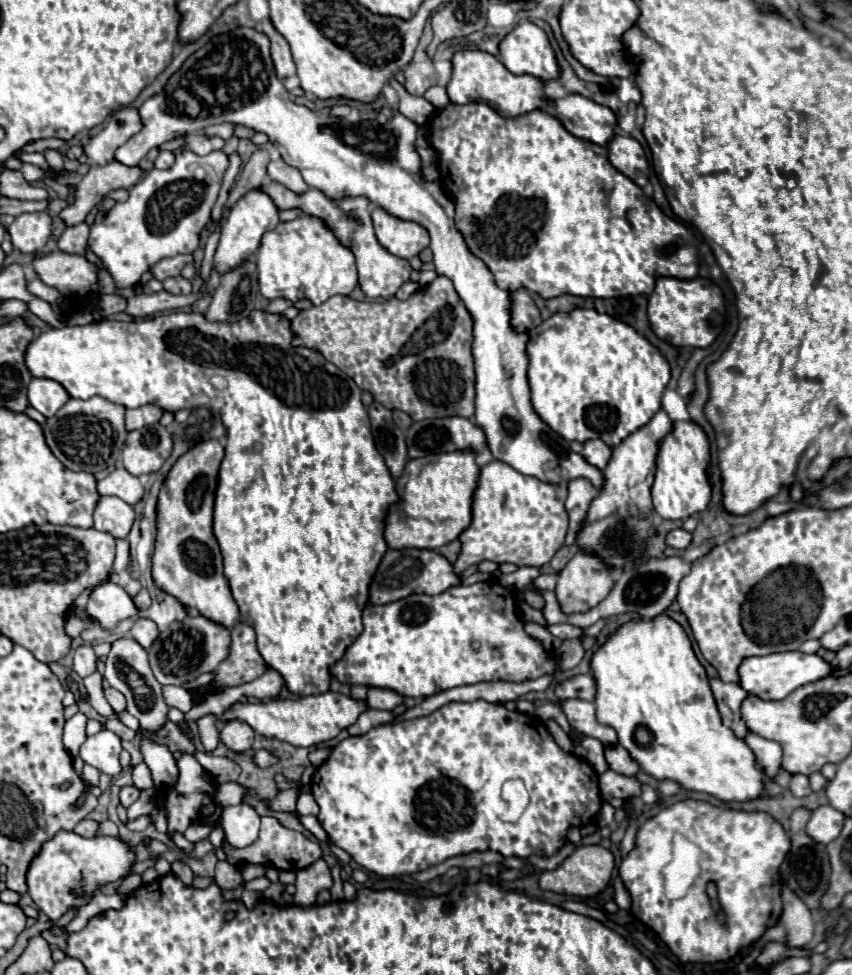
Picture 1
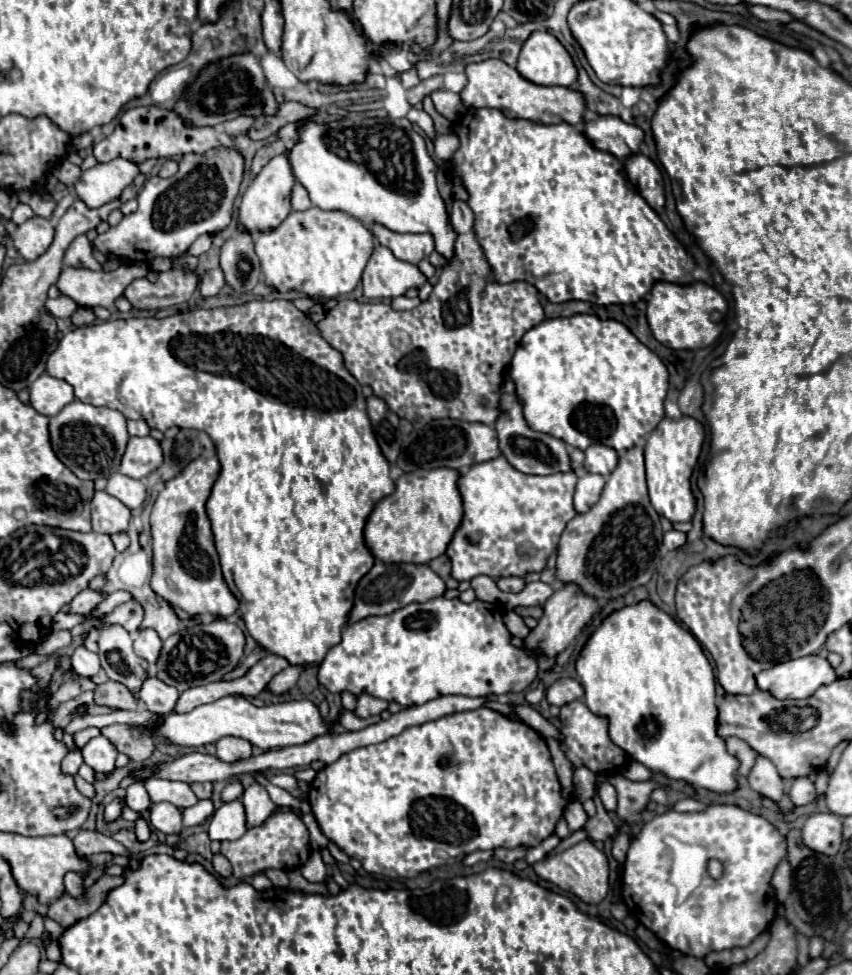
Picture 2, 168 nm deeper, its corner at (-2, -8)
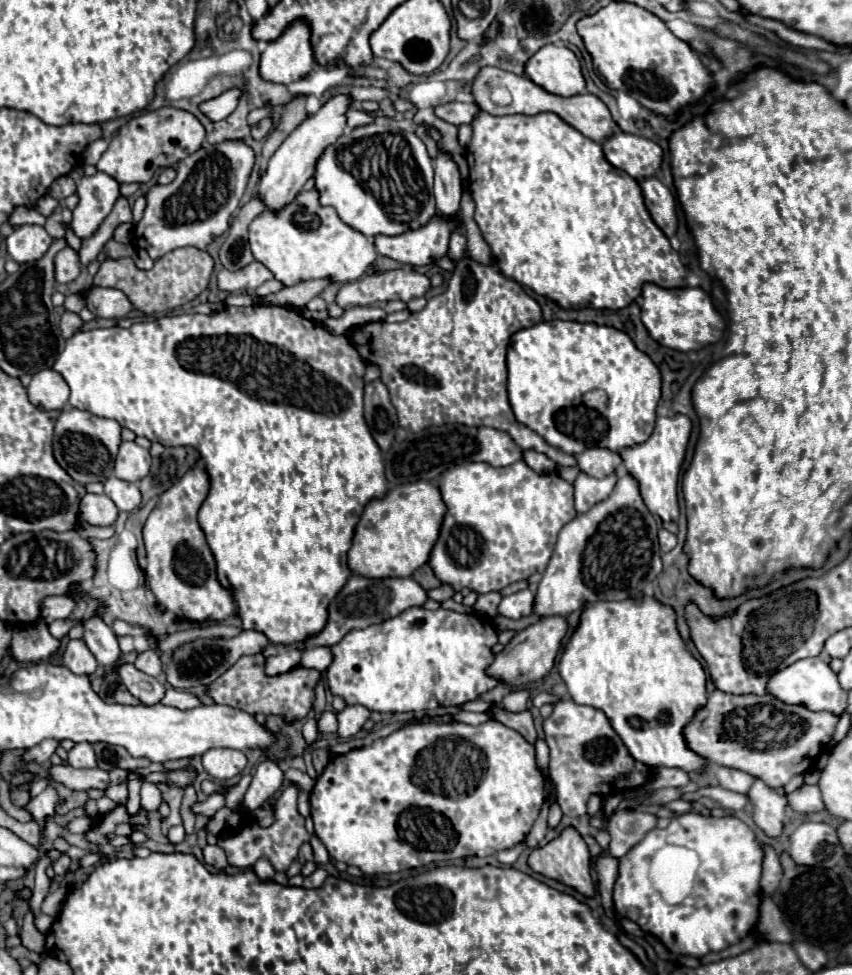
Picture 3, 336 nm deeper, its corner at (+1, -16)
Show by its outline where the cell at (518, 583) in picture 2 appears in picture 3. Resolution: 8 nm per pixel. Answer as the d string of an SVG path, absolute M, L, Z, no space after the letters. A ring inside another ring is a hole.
M487 592L487 594L481 594L479 600L475 602L473 610L479 612L479 614L487 614L487 616L495 618L495 616L497 616L497 606L499 606L501 598L503 598L503 596L501 596L499 592Z

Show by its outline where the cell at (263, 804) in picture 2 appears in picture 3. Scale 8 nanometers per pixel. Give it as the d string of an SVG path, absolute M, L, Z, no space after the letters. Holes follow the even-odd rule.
M263 760L253 776L253 782L249 786L249 790L245 792L245 800L243 806L247 810L257 810L263 806L263 802L267 798L271 798L283 784L283 772L279 770L279 766L273 760Z

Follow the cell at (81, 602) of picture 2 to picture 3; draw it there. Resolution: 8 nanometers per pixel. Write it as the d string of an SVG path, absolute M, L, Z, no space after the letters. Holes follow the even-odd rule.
M51 596L49 600L45 600L43 608L41 608L41 622L51 624L53 620L59 618L69 618L71 612L75 610L77 602L71 596Z

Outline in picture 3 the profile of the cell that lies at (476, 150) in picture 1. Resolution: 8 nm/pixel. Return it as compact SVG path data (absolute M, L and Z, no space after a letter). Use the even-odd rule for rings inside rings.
M479 112L475 116L475 120L471 122L471 126L473 126L473 136L467 146L467 162L469 162L469 192L475 202L473 218L483 234L483 240L491 248L493 266L497 266L503 276L531 288L533 292L537 292L541 296L551 298L565 310L567 308L621 310L621 308L629 306L641 294L641 286L647 282L657 284L661 288L685 288L687 286L685 266L681 264L679 254L675 250L671 254L671 244L669 244L667 236L651 220L651 216L643 204L643 196L641 196L641 188L639 188L637 180L631 178L627 172L613 168L605 160L601 146L597 142L585 138L581 132L577 132L575 128L565 124L557 114L551 114L551 112L537 114L537 116L491 116L487 112Z

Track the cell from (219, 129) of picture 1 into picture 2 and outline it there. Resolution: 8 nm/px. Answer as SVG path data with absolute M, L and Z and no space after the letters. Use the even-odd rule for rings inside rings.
M238 116L236 120L228 120L228 122L226 122L226 134L228 134L228 136L246 134L252 124L254 124L254 118L252 118L252 116Z

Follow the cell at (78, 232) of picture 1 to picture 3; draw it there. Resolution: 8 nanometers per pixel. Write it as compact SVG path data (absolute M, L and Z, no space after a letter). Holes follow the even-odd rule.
M71 246L63 248L57 256L55 256L55 276L59 284L67 284L73 282L81 272L81 260L79 260L79 252L73 250Z

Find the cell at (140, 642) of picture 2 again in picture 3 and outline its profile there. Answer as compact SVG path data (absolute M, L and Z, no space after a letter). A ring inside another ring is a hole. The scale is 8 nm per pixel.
M147 648L147 650L143 650L143 652L137 654L137 658L135 658L135 668L141 670L141 672L145 672L145 674L149 674L149 676L159 676L161 670L163 670L159 656L157 656L155 650L151 650L151 648Z

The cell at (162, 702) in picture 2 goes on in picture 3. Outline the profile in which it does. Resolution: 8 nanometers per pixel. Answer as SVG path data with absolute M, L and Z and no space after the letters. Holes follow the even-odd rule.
M123 664L119 668L119 676L123 680L123 684L127 686L127 690L141 700L141 704L145 706L155 706L163 700L167 688L165 684L161 684L157 678L147 676L143 672L139 672L133 664Z

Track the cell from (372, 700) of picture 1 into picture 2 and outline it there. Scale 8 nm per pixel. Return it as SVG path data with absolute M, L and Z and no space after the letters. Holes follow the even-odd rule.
M362 694L362 696L358 696L358 704L356 704L354 714L360 716L360 718L368 718L372 714L380 714L386 708L388 708L388 702L386 700L380 700L380 698Z

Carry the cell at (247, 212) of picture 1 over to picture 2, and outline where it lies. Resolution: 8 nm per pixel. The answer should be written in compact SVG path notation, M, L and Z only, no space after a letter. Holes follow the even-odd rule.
M288 150L274 156L252 180L252 184L248 186L248 190L242 196L242 204L240 204L240 224L248 230L248 232L262 232L262 230L272 230L276 228L290 212L290 194L292 188L296 184L296 178L292 174L292 166L288 160Z

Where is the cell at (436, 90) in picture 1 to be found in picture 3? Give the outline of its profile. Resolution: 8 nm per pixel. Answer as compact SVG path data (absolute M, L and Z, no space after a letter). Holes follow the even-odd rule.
M449 102L443 106L443 118L451 124L459 126L459 122L471 122L473 116L479 112L477 104L463 104L463 102ZM449 112L449 116L447 116Z

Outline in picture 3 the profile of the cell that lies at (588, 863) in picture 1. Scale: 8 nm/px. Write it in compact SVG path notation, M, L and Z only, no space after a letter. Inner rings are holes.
M565 828L559 834L559 838L551 840L547 846L531 850L529 868L533 872L545 876L545 878L551 878L551 880L557 880L565 886L575 888L585 898L595 896L595 884L593 884L593 878L591 878L591 854L589 854L589 848L587 848L585 840L579 836L579 832L575 828Z

